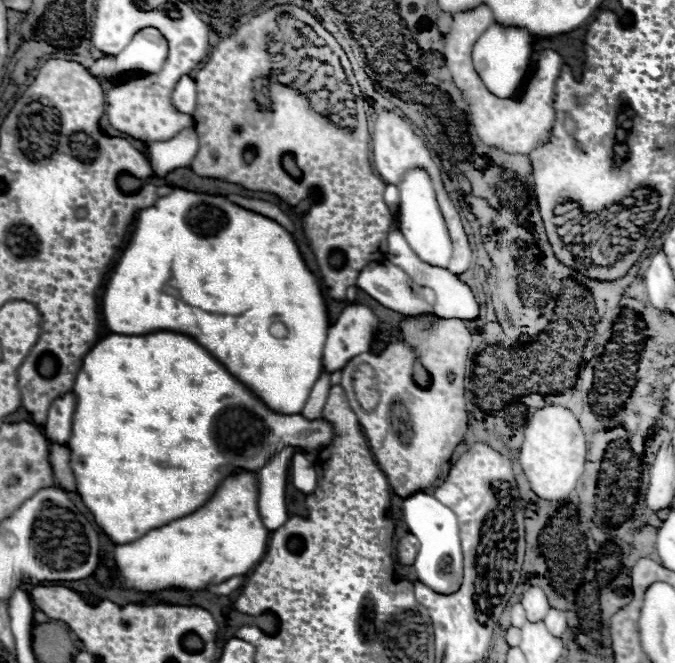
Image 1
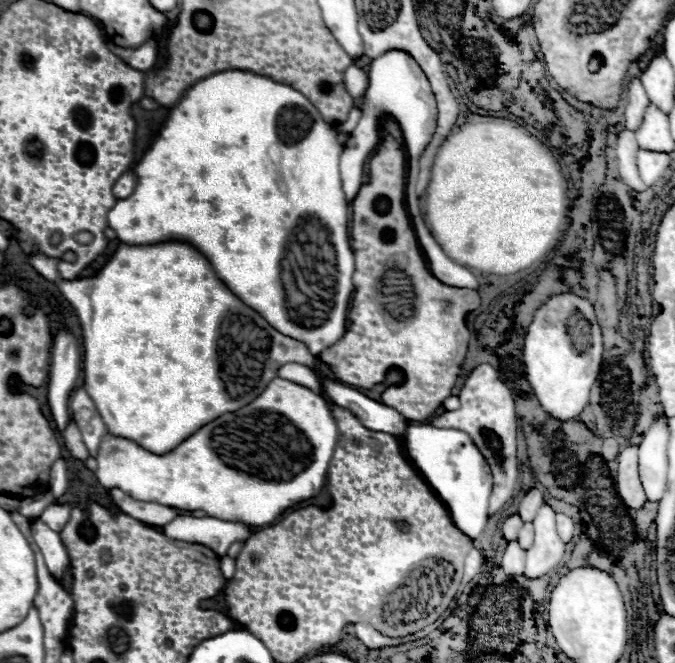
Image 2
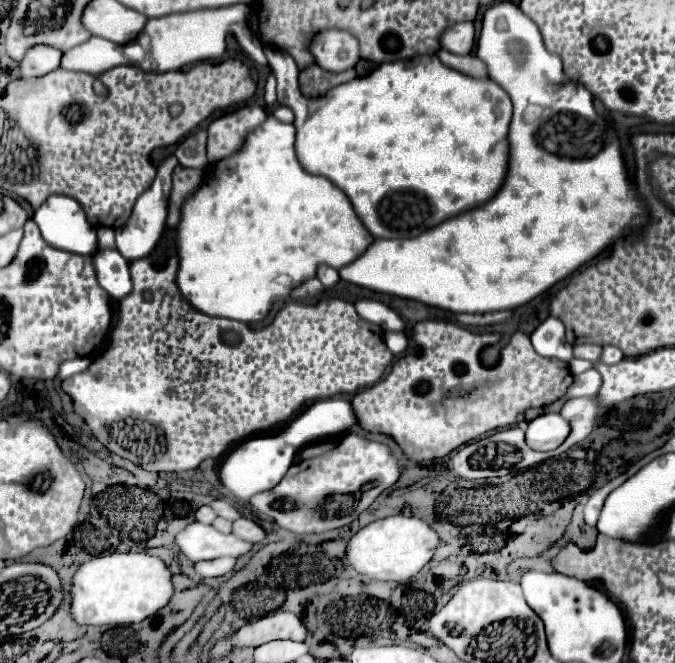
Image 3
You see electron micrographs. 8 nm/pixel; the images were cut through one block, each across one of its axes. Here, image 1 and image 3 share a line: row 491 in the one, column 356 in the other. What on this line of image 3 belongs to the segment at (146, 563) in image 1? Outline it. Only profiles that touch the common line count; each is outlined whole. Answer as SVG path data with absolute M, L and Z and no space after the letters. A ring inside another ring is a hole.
M266 110L266 120L246 136L242 148L238 152L218 160L218 162L212 162L210 172L204 172L204 180L198 186L198 190L194 194L186 196L186 200L182 202L180 222L176 226L176 250L178 250L178 258L180 258L178 274L176 274L176 286L182 292L182 296L190 304L194 304L194 310L198 310L202 314L208 314L208 316L240 320L240 322L246 322L246 324L262 322L276 302L286 300L294 288L298 288L306 280L314 278L318 266L326 264L326 266L332 266L332 268L340 270L340 268L348 266L350 262L354 262L372 244L374 238L364 228L364 224L358 220L358 216L356 216L350 200L346 198L346 194L338 186L334 186L328 178L312 176L312 174L302 170L302 166L296 158L296 152L294 152L294 134L296 134L296 130L294 130L292 124L284 124L284 122L276 120L272 116L272 112Z

